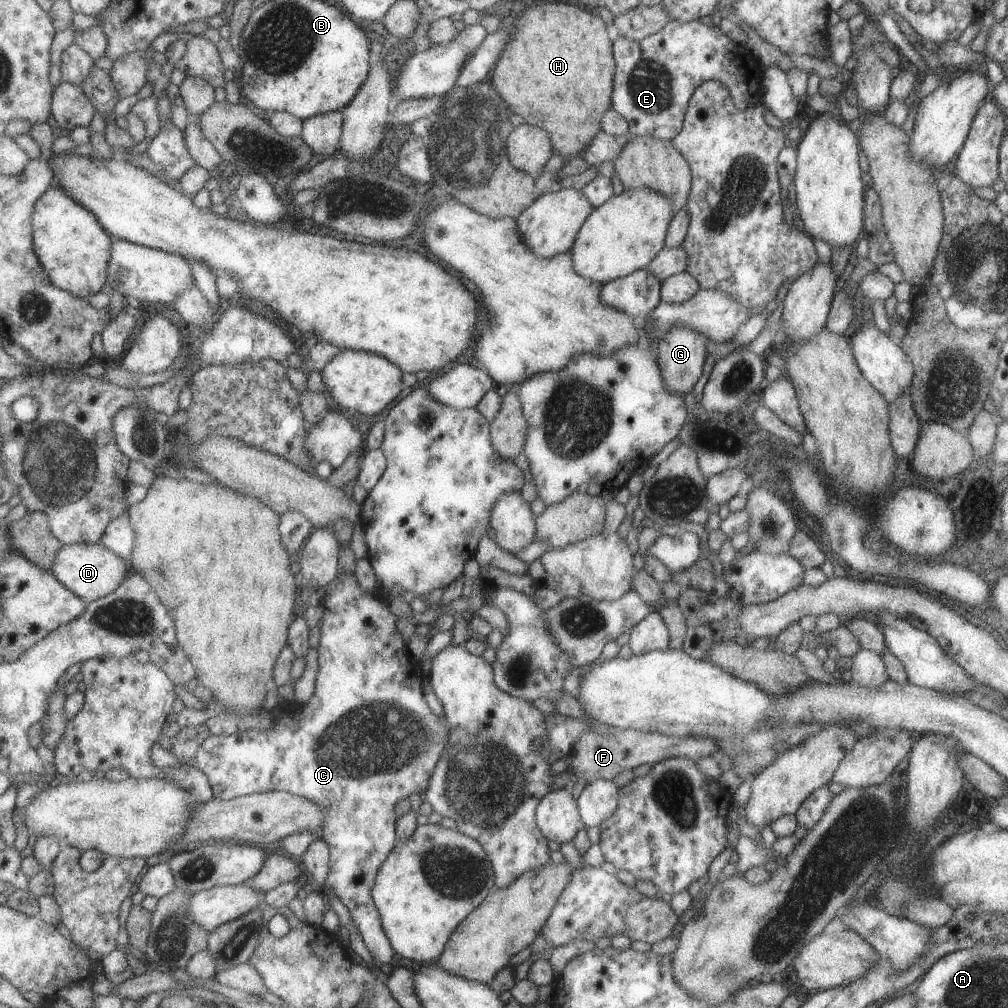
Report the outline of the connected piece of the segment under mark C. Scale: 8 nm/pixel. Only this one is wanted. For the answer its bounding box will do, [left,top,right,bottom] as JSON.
[193,573,452,970]

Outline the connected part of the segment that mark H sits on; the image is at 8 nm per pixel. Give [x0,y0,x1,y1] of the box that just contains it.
[493,2,618,161]

